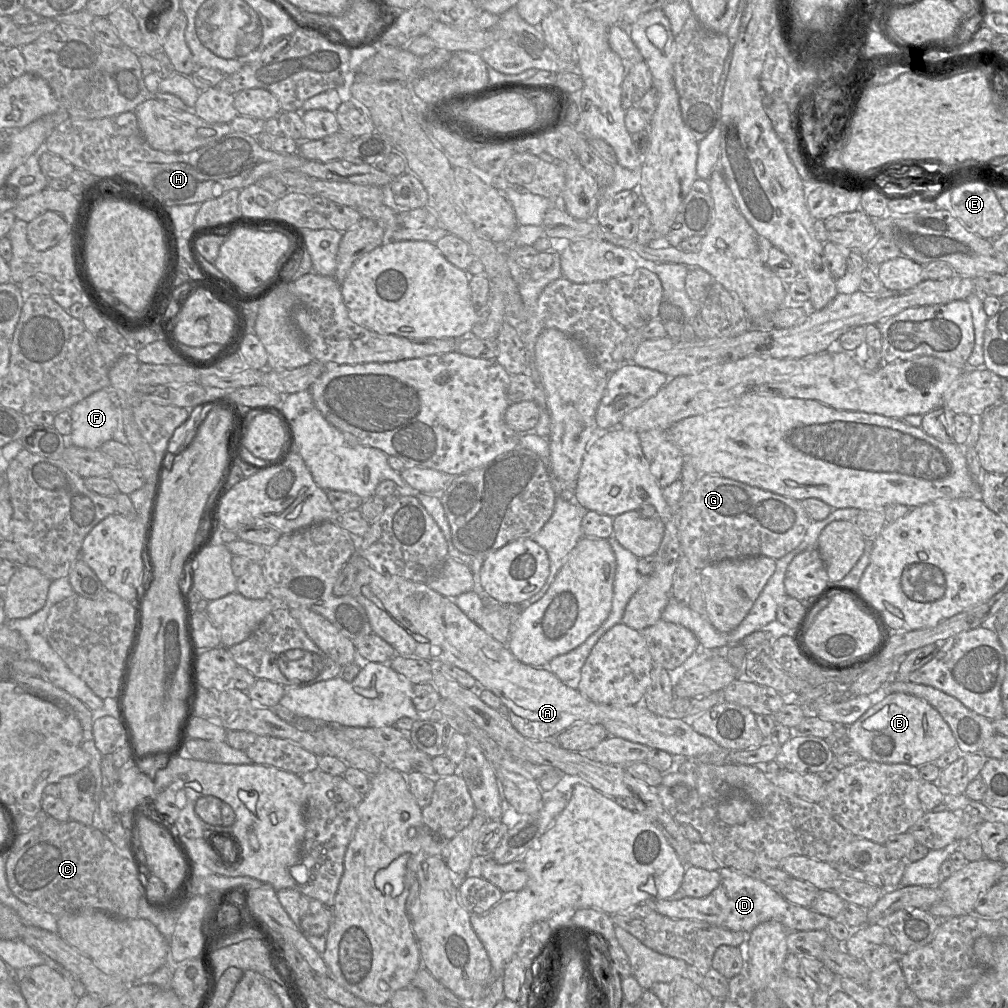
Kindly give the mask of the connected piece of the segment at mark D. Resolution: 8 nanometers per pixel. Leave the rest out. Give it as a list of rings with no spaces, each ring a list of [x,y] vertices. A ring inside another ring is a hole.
[[[720,866],[720,882],[711,894],[703,898],[684,897],[679,900],[657,900],[652,907],[669,918],[693,919],[732,931],[751,932],[757,925],[776,921],[787,931],[826,930],[830,918],[786,900],[780,893],[760,880]]]

